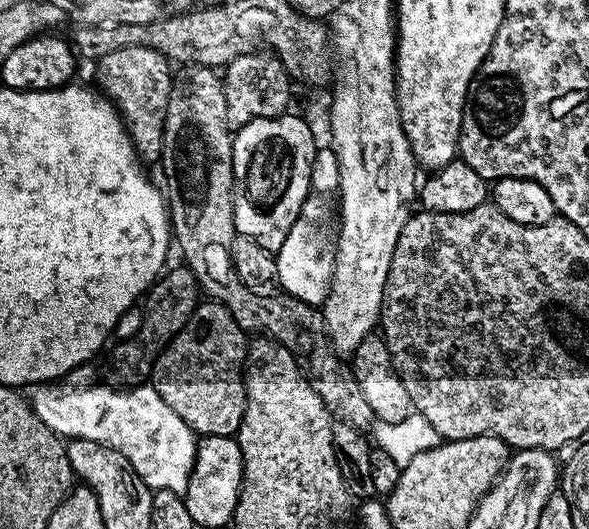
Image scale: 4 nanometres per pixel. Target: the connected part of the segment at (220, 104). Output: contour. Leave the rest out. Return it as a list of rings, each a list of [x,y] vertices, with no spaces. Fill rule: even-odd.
[[[187,64],[186,69],[182,74],[177,74],[174,77],[174,85],[170,88],[170,98],[168,99],[168,111],[166,112],[166,122],[164,123],[164,139],[162,140],[162,159],[160,168],[162,173],[166,176],[166,185],[164,184],[164,193],[168,198],[168,212],[170,214],[170,223],[172,226],[172,237],[176,242],[176,249],[182,252],[185,268],[190,269],[194,273],[194,278],[198,280],[201,292],[207,298],[219,301],[227,311],[234,316],[236,323],[242,328],[254,335],[265,335],[273,337],[274,340],[281,343],[284,347],[288,347],[294,352],[294,356],[298,358],[299,362],[304,366],[305,372],[310,378],[312,387],[316,391],[316,395],[320,395],[320,399],[326,405],[326,410],[330,412],[331,418],[348,423],[352,427],[366,431],[373,426],[376,418],[372,407],[368,404],[368,399],[364,399],[364,391],[360,391],[360,383],[354,377],[354,370],[349,364],[346,365],[341,356],[335,353],[329,337],[326,336],[326,321],[323,319],[321,312],[315,306],[304,303],[303,301],[295,301],[287,299],[282,295],[275,295],[273,297],[261,297],[252,291],[248,291],[248,287],[244,287],[244,283],[240,283],[240,279],[234,275],[234,264],[232,263],[232,255],[230,248],[236,236],[234,228],[234,164],[232,163],[232,155],[234,154],[234,138],[232,136],[232,126],[228,123],[228,103],[224,97],[224,87],[222,86],[222,77],[219,76],[211,66],[208,65],[192,65]]]

